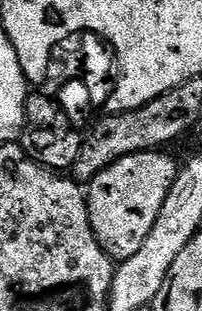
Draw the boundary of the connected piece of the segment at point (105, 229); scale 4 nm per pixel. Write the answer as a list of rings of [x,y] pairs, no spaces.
[[[159,149],[125,155],[90,180],[86,191],[88,217],[92,233],[109,259],[121,261],[133,257],[140,253],[140,245],[148,241],[148,233],[152,233],[152,225],[160,217],[164,197],[168,197],[180,170],[179,160],[166,153]]]

